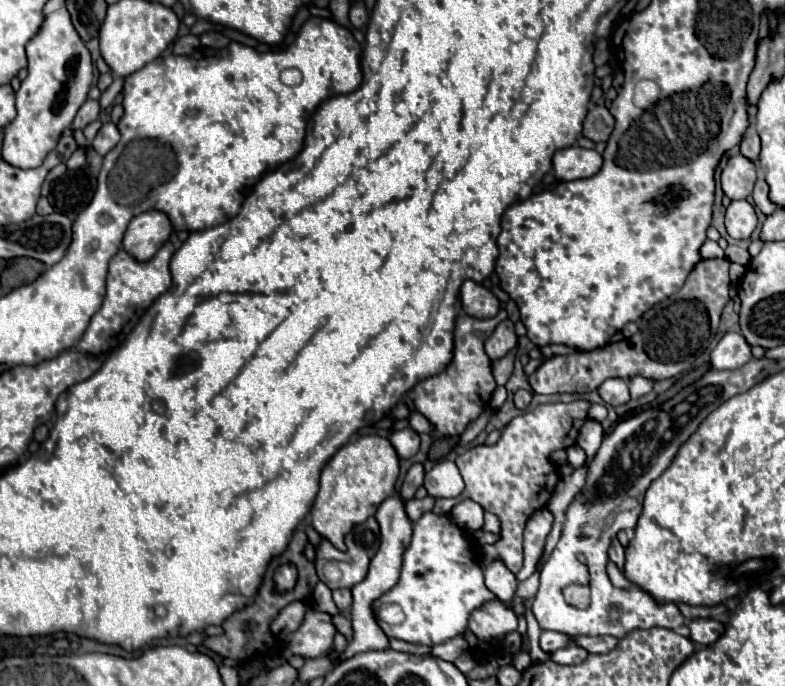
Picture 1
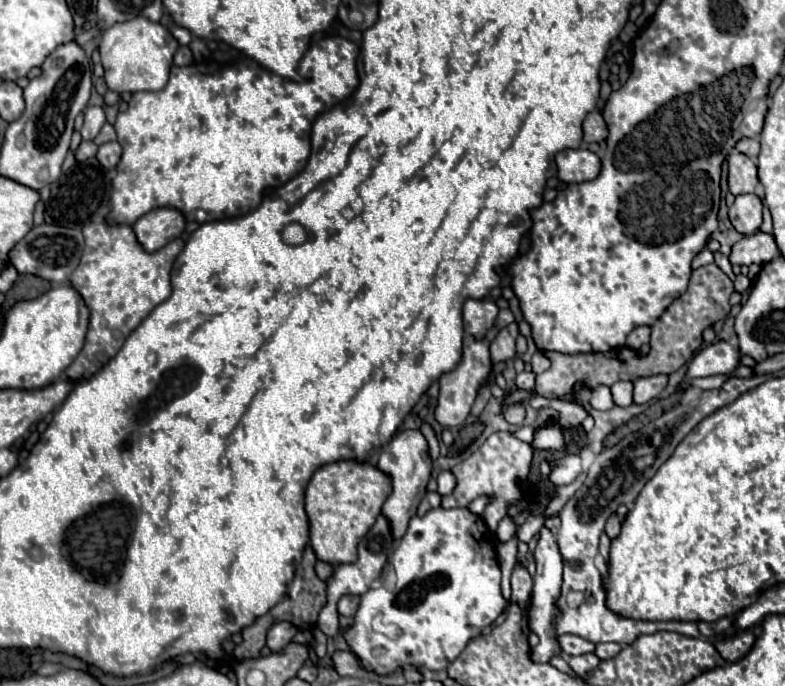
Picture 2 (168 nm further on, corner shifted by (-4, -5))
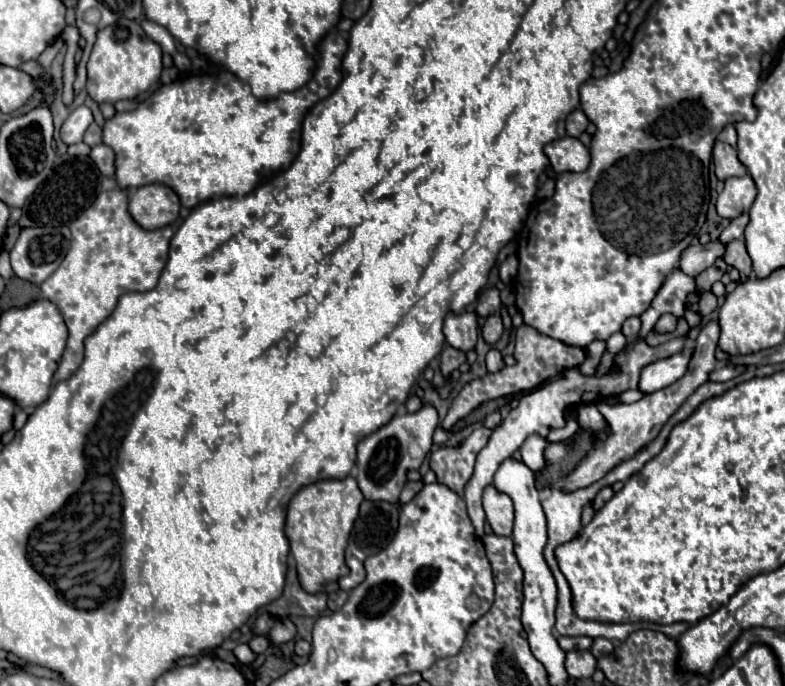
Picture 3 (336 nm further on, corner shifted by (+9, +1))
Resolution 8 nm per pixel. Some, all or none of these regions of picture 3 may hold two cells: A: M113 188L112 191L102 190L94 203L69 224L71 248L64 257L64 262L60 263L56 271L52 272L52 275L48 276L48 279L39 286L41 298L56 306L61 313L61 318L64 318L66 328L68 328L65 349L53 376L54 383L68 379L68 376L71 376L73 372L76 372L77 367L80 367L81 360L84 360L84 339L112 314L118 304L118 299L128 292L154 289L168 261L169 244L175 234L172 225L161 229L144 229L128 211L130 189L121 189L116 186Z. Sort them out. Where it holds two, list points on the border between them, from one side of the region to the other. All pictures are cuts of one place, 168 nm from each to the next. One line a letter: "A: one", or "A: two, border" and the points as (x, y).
A: one

